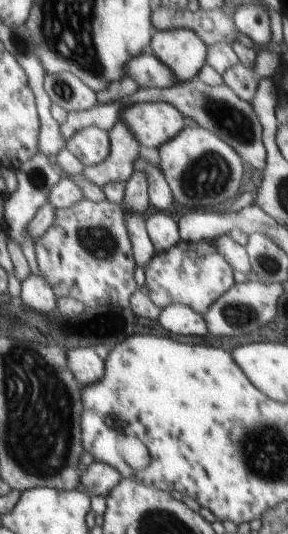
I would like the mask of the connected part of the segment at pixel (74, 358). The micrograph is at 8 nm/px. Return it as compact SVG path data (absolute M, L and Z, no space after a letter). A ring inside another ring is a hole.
M83 346L72 347L66 350L67 365L75 375L79 384L86 385L99 381L106 373L102 358L94 352L94 348Z

